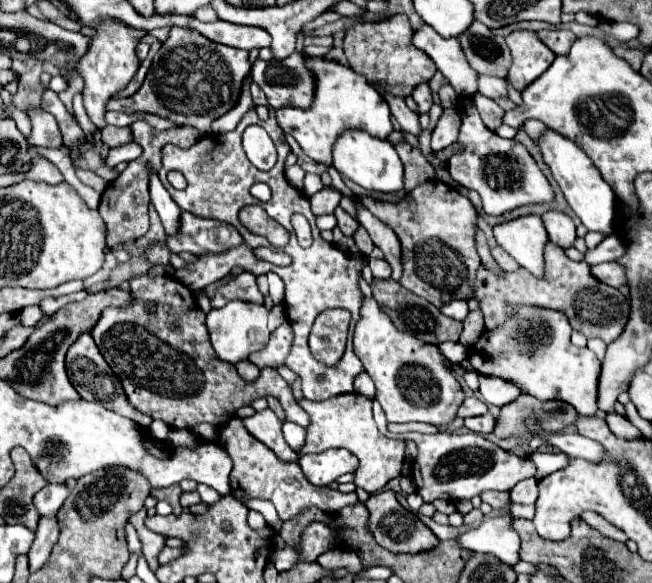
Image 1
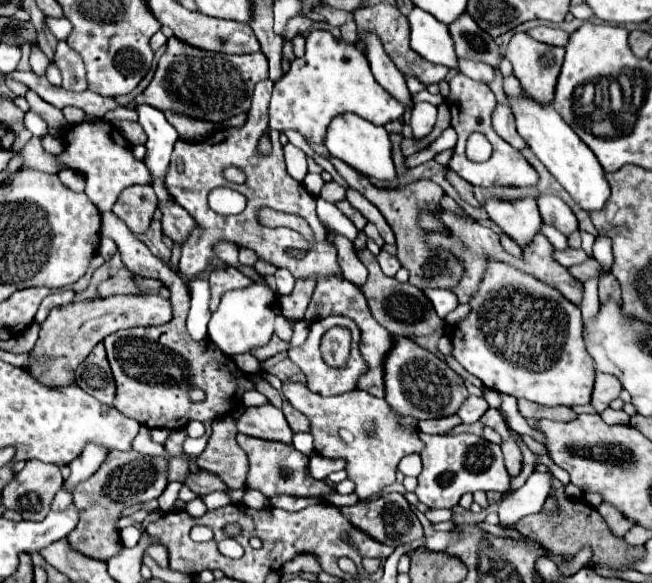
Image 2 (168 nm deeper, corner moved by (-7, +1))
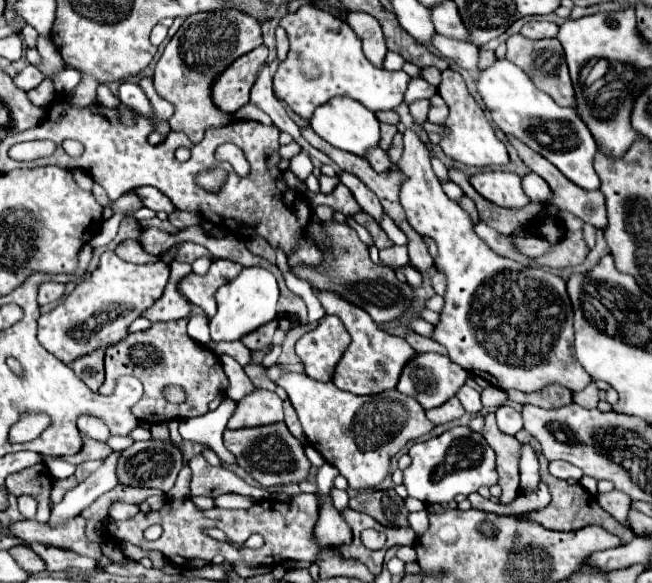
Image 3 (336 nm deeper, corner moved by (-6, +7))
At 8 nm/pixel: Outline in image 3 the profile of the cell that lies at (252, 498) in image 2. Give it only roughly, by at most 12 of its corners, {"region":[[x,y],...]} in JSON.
{"region":[[224,399],[216,411],[182,419],[182,439],[206,443],[222,457],[236,463],[224,449],[222,433],[236,403]]}

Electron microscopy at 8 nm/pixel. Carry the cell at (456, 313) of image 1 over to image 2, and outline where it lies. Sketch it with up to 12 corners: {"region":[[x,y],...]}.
{"region":[[425,289],[439,317],[457,309],[457,297],[445,289]]}

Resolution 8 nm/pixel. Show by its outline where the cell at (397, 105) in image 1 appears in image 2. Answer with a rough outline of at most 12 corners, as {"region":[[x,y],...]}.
{"region":[[367,35],[367,59],[377,83],[393,99],[413,109],[403,73]]}

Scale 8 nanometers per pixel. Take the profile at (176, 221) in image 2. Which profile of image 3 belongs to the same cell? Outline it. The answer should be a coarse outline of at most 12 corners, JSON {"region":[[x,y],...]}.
{"region":[[136,187],[142,205],[152,211],[174,211],[156,187]]}

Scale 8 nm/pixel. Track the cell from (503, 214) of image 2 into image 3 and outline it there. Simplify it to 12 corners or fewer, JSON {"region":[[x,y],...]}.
{"region":[[480,171],[470,185],[500,207],[524,207],[530,199],[510,171]]}

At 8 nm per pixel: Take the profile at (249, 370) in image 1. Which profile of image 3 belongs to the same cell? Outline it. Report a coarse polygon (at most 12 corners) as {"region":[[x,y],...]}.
{"region":[[214,343],[218,357],[230,355],[242,367],[250,363],[250,349],[242,343]]}

